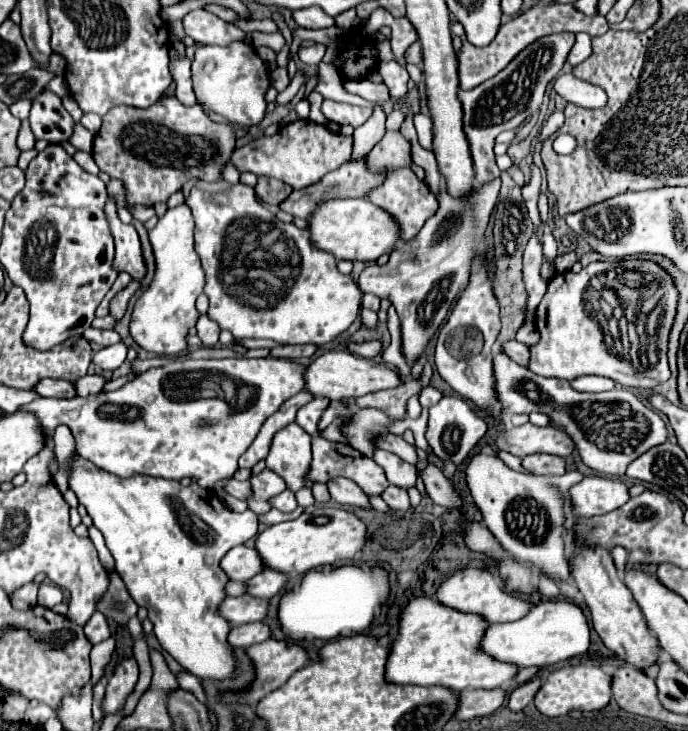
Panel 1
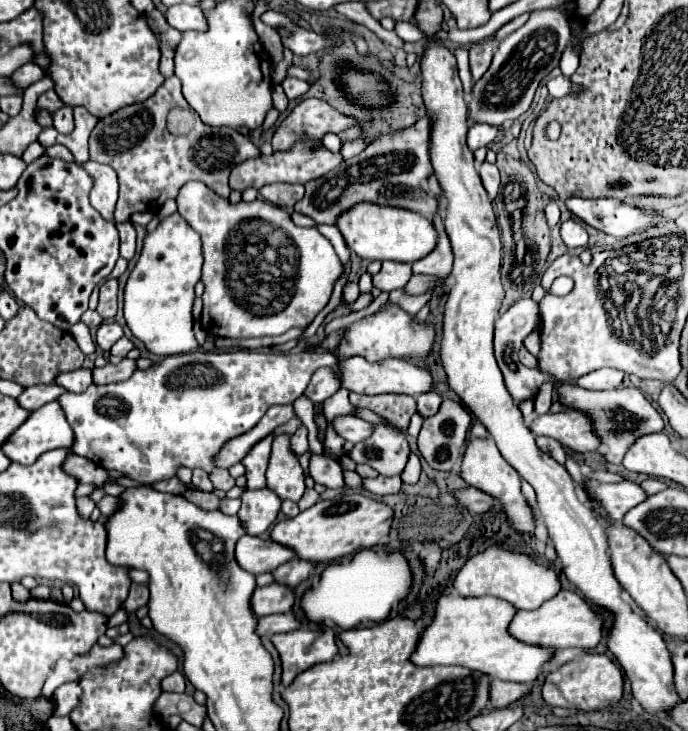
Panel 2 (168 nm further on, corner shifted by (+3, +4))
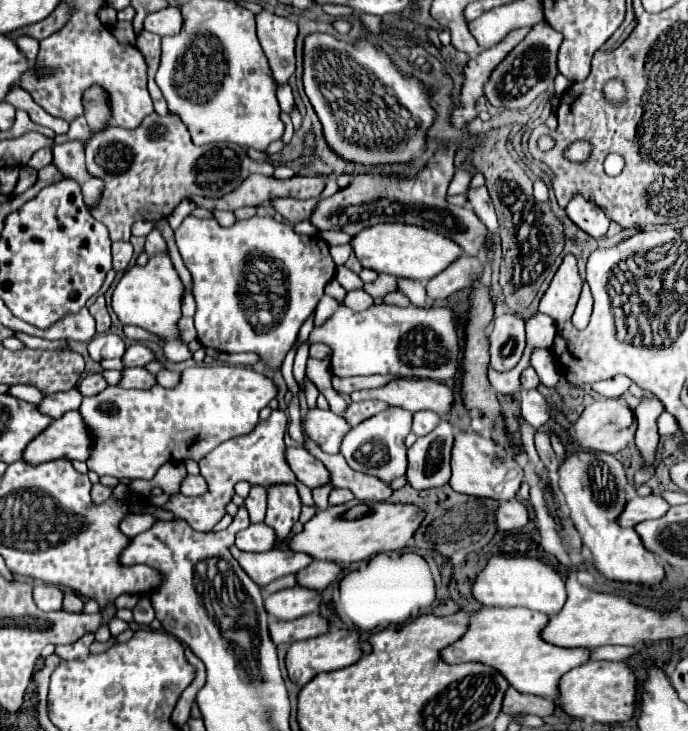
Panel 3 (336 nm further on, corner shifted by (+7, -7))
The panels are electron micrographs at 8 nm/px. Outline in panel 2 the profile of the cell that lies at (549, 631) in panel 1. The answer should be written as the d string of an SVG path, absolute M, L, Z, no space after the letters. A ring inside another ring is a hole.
M560 590L552 600L544 602L540 608L520 610L510 624L510 634L526 644L550 646L556 650L568 648L568 646L594 648L602 640L604 620L606 618L580 594L576 594L572 590Z

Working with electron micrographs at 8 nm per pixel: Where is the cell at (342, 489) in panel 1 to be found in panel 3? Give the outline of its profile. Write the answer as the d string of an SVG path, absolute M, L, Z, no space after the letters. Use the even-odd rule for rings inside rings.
M290 447L286 455L288 455L288 465L296 473L296 479L308 485L310 489L330 483L330 473L324 467L324 463L312 457L304 447Z

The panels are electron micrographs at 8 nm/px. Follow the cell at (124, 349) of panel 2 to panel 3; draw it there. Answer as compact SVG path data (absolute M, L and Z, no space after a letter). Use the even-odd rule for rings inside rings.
M134 343L132 347L128 347L124 357L122 357L124 367L142 367L142 365L146 365L152 359L154 359L152 351L148 347L144 347L142 343Z

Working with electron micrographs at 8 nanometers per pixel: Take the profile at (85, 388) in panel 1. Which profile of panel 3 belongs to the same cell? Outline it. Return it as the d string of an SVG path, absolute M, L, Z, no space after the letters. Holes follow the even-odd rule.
M132 367L132 369L122 369L122 379L120 379L120 387L122 389L144 389L144 387L152 387L154 375L148 373L144 367Z

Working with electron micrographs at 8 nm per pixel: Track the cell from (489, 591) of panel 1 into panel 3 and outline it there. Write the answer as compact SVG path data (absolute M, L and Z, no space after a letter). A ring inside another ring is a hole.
M492 557L472 585L472 597L484 607L526 607L554 615L566 603L562 577L552 565L530 557Z

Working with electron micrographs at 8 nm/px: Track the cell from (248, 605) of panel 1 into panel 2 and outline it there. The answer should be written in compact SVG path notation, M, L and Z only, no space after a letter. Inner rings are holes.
M270 584L270 586L254 590L252 610L258 616L290 612L292 606L294 606L294 600L296 600L294 588L284 586L284 584Z

